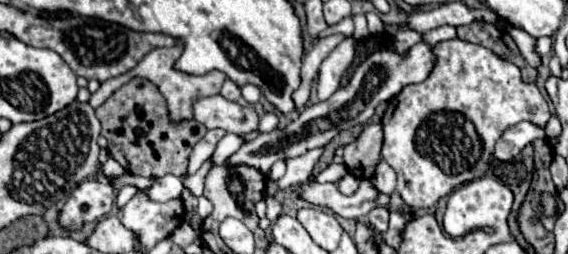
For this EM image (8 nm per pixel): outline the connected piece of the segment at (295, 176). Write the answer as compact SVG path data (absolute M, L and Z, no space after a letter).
M311 149L305 157L293 157L287 161L287 173L281 179L267 179L267 195L275 197L281 189L287 189L297 183L305 183L311 179L313 165L321 157L323 149Z

